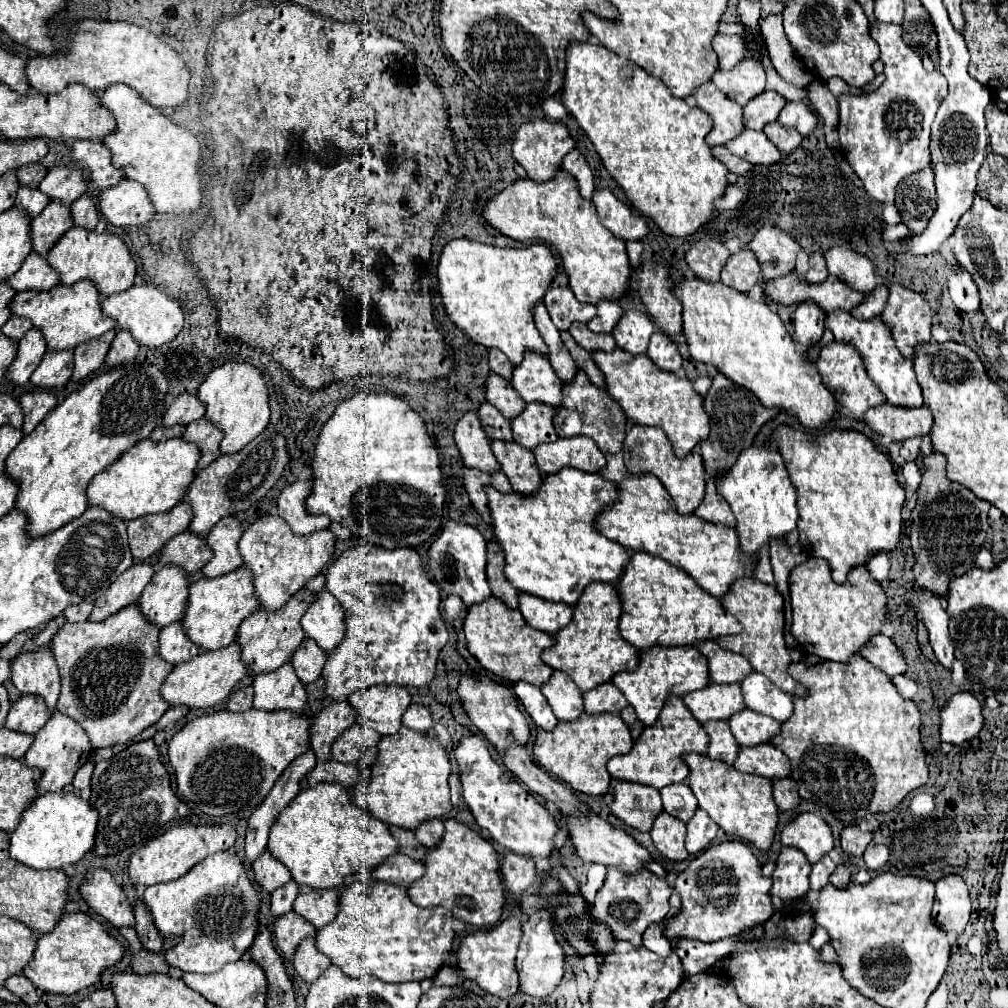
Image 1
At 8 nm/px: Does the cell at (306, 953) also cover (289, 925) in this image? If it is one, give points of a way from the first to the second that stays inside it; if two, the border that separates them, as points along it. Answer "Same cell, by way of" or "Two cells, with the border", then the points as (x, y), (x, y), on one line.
Two cells, with the border (292, 961), (293, 956), (295, 955), (297, 948), (302, 944), (302, 941), (305, 940), (305, 938), (315, 936)

